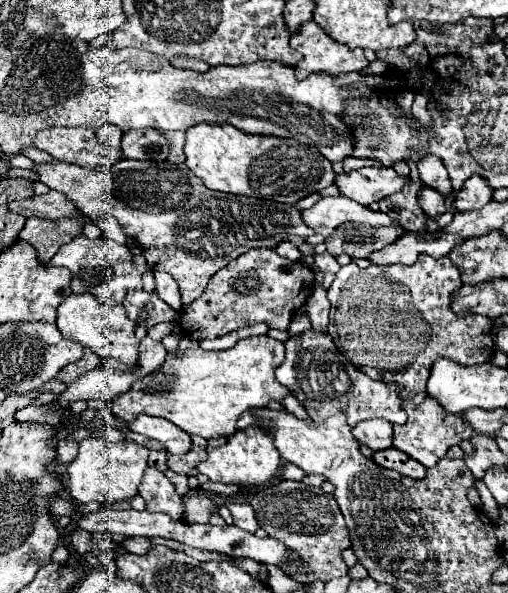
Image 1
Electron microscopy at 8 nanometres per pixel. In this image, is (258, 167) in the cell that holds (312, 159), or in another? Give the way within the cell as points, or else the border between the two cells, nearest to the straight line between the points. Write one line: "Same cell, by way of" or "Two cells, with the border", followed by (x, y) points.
Same cell, by way of (284, 162)

